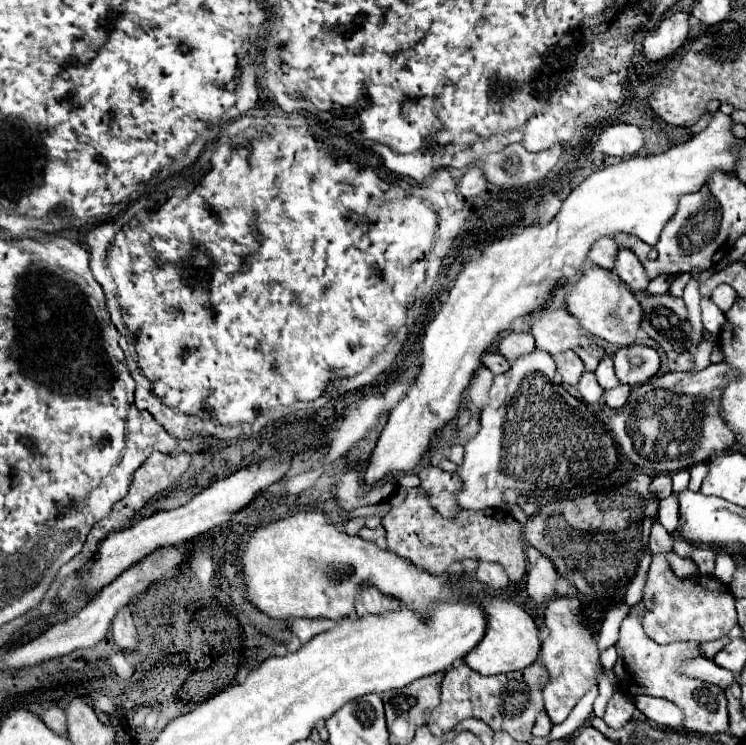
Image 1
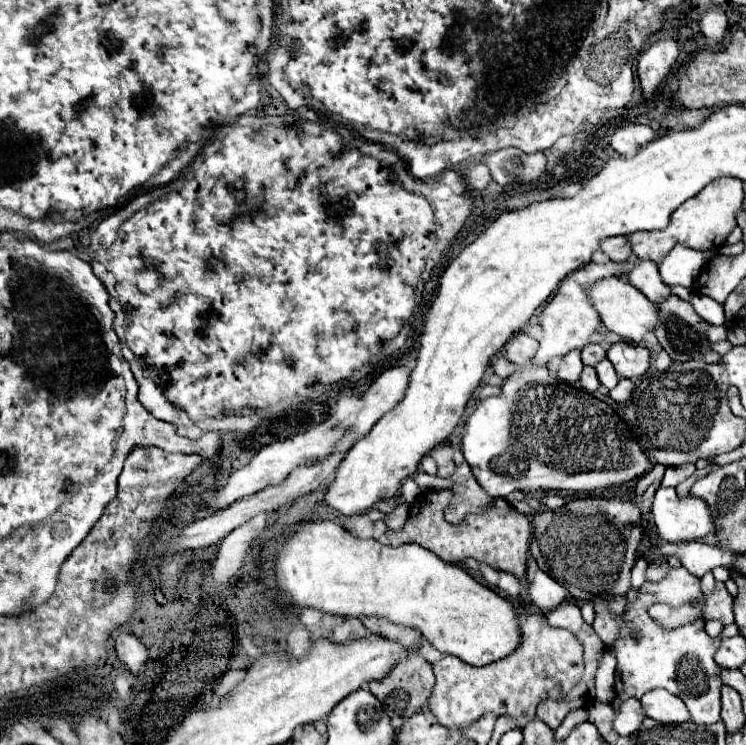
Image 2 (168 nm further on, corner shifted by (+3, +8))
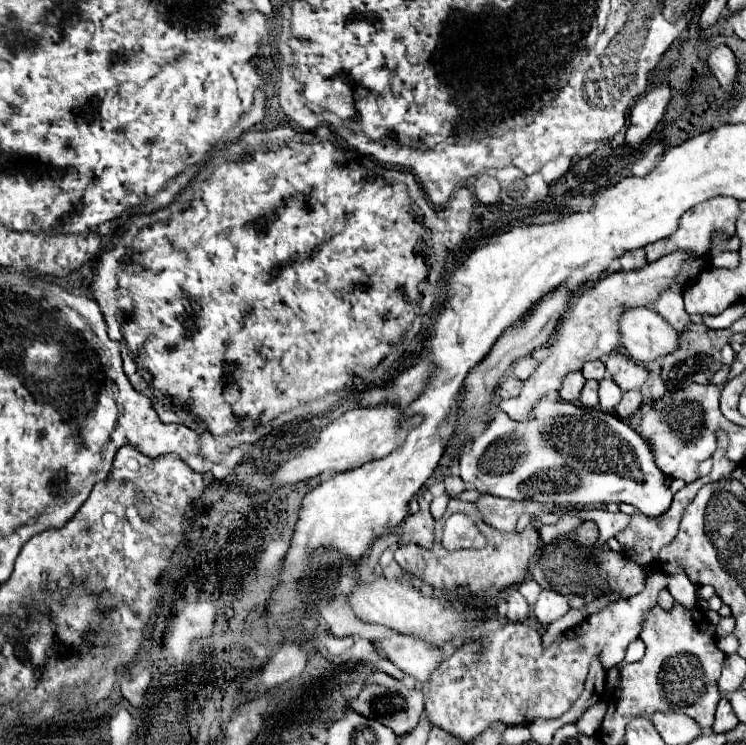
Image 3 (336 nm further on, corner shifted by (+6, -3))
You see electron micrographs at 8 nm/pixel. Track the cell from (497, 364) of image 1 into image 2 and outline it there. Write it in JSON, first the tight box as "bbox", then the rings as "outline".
{"bbox":[491,356,517,380],"outline":[[[497,356],[491,366],[493,366],[495,374],[497,374],[501,380],[507,380],[507,378],[517,370],[517,366],[515,366],[513,362],[509,362],[507,358],[503,358],[503,356]]]}

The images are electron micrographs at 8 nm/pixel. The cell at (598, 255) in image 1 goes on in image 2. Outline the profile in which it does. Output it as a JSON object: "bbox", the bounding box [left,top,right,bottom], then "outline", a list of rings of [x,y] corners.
{"bbox":[601,236,633,262],"outline":[[[613,236],[613,238],[605,238],[601,242],[601,250],[613,260],[613,262],[627,262],[633,254],[631,244],[625,236]]]}

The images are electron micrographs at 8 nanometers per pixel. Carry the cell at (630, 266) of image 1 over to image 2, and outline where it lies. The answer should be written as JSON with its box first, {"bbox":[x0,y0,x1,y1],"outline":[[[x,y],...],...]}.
{"bbox":[627,260,671,304],"outline":[[[637,260],[635,270],[629,272],[627,280],[655,304],[661,304],[671,296],[671,288],[661,280],[657,264],[651,260]]]}

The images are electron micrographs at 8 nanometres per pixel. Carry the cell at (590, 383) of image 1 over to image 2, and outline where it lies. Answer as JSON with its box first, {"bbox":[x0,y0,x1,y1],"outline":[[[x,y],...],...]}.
{"bbox":[581,366,601,392],"outline":[[[585,366],[583,368],[583,372],[581,372],[581,386],[587,390],[587,392],[595,392],[601,384],[599,384],[599,378],[597,378],[597,374],[595,374],[595,368],[591,368],[591,366]]]}

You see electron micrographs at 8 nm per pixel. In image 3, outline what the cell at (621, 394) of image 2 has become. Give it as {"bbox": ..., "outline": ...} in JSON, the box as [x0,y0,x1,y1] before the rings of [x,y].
{"bbox":[614,391,642,417],"outline":[[[624,391],[624,395],[622,395],[618,407],[614,409],[614,413],[618,417],[628,417],[630,413],[634,413],[640,407],[640,403],[642,403],[640,391]]]}

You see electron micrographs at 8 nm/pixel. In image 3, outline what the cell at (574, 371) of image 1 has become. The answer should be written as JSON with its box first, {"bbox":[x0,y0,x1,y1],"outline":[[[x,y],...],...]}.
{"bbox":[560,371,586,401],"outline":[[[574,371],[574,373],[566,375],[566,379],[564,379],[562,387],[560,387],[560,397],[564,401],[578,401],[584,383],[586,383],[586,379],[584,379],[582,371]]]}

